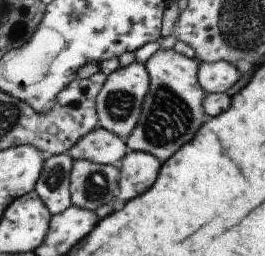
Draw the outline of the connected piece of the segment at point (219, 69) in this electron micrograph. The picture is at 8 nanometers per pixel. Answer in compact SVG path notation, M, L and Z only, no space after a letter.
M201 62L198 70L198 82L205 93L227 92L240 78L240 73L228 62Z

